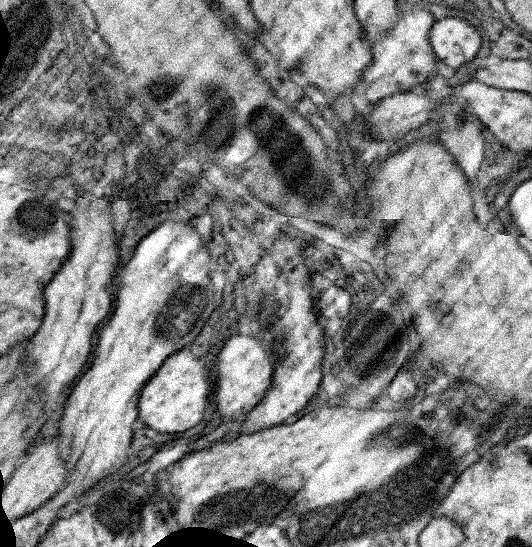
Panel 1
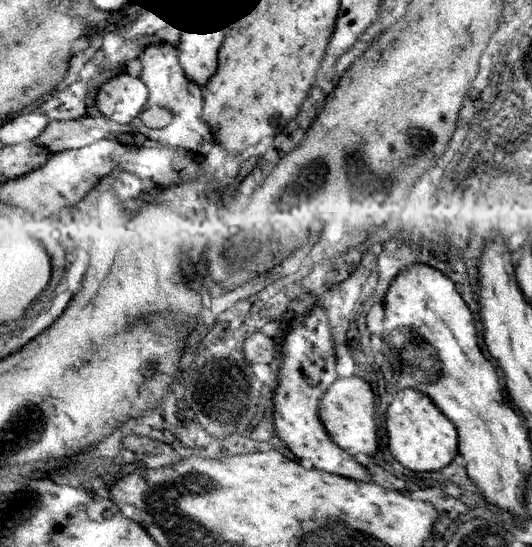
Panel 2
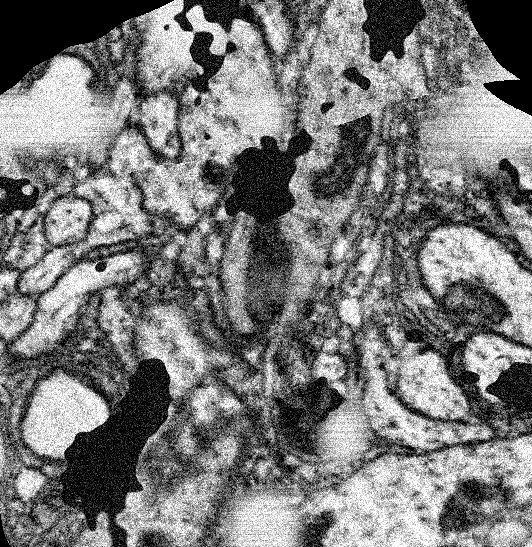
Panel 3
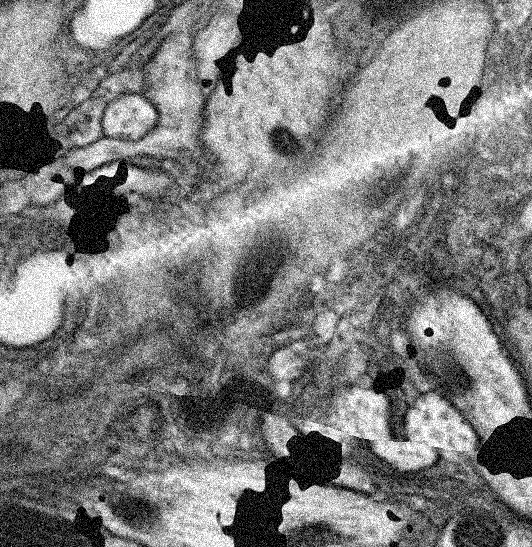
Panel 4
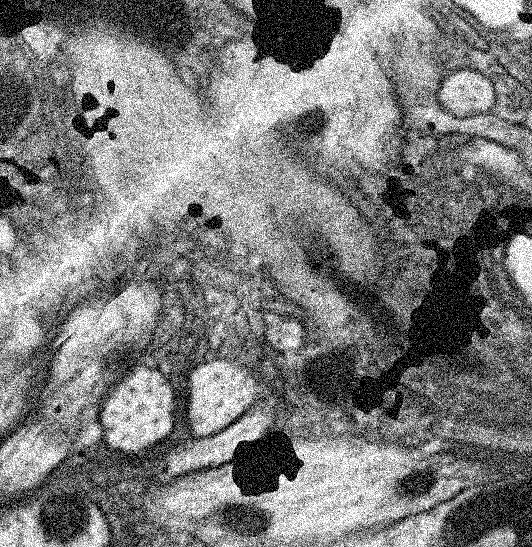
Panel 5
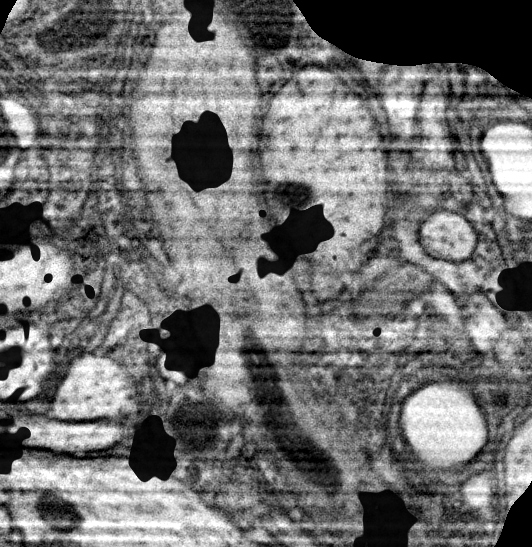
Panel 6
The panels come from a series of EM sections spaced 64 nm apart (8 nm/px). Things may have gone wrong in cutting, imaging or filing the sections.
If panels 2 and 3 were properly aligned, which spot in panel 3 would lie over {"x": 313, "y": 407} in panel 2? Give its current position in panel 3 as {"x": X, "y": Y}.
{"x": 401, "y": 397}

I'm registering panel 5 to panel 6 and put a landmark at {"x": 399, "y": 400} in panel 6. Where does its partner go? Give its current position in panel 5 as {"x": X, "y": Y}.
{"x": 497, "y": 260}

